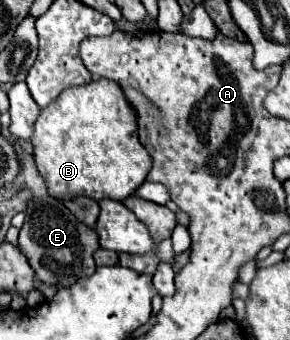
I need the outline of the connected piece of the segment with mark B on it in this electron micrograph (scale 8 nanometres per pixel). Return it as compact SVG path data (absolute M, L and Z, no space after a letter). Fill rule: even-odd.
M93 79L87 85L67 87L61 91L61 95L49 107L41 109L31 143L35 147L33 155L37 169L45 179L49 193L63 201L79 195L91 197L95 201L101 201L105 197L123 201L145 181L147 173L151 171L151 155L139 143L137 135L137 113L133 107L129 107L121 85L113 83L111 79Z

